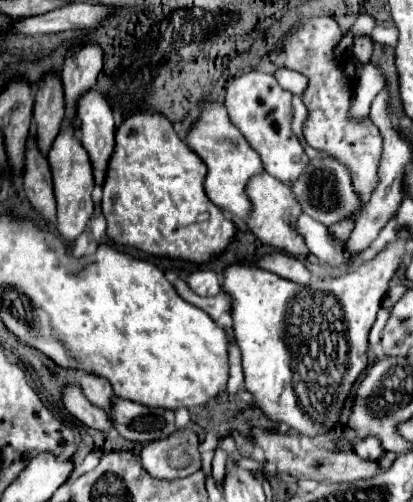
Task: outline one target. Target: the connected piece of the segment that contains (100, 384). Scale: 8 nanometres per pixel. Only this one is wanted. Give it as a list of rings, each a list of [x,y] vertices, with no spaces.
[[[82,374],[78,380],[84,396],[96,404],[98,408],[106,408],[106,412],[110,412],[112,408],[112,400],[114,400],[114,392],[108,380],[100,378],[100,376],[92,376],[92,374]]]

